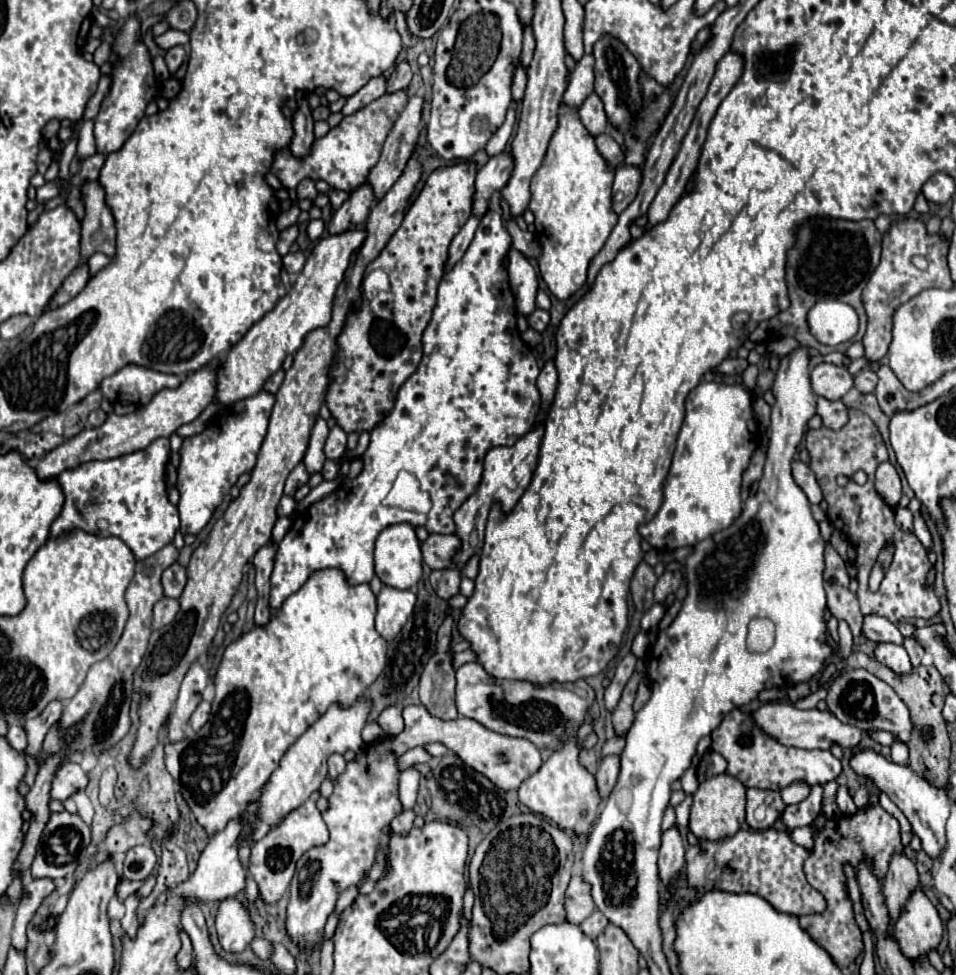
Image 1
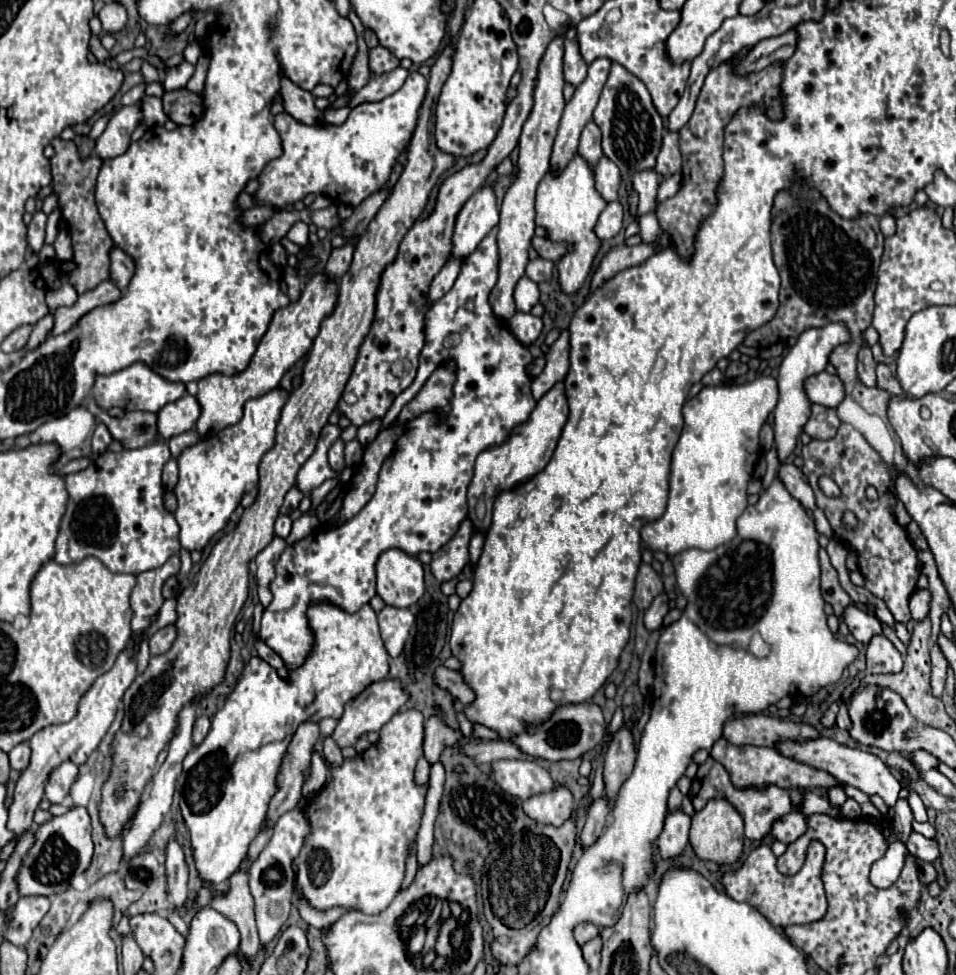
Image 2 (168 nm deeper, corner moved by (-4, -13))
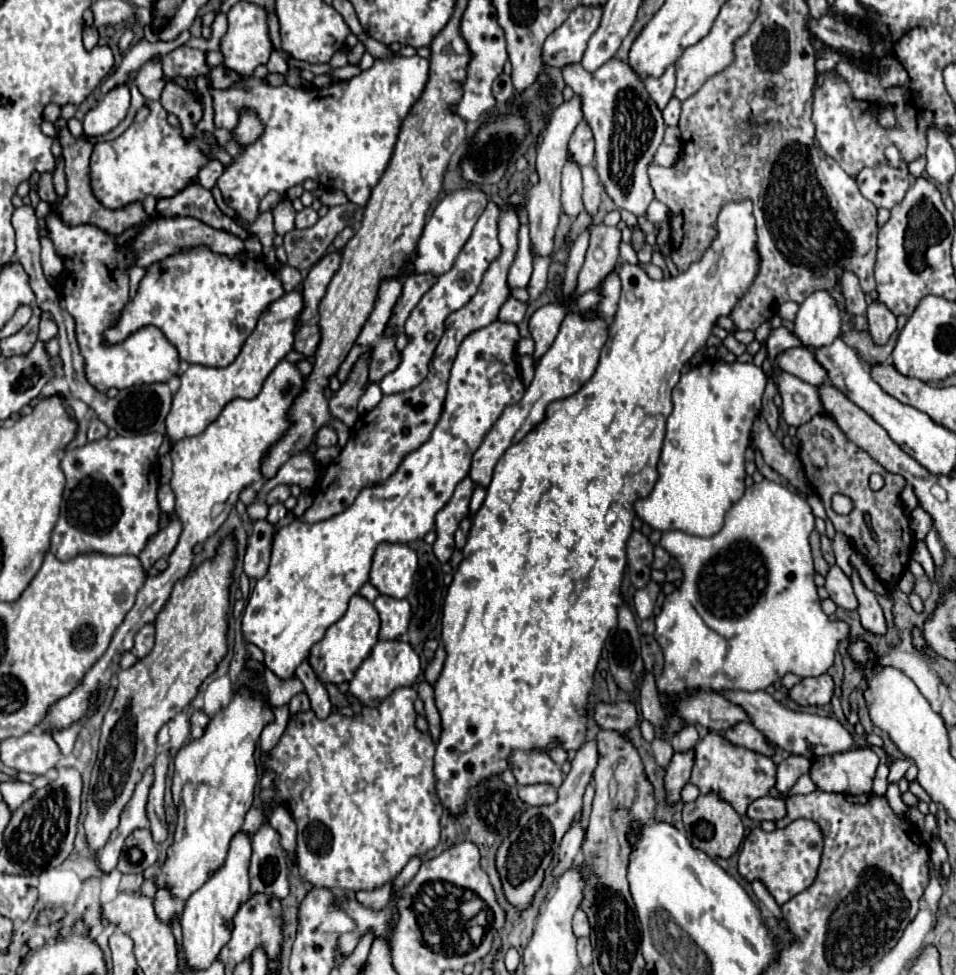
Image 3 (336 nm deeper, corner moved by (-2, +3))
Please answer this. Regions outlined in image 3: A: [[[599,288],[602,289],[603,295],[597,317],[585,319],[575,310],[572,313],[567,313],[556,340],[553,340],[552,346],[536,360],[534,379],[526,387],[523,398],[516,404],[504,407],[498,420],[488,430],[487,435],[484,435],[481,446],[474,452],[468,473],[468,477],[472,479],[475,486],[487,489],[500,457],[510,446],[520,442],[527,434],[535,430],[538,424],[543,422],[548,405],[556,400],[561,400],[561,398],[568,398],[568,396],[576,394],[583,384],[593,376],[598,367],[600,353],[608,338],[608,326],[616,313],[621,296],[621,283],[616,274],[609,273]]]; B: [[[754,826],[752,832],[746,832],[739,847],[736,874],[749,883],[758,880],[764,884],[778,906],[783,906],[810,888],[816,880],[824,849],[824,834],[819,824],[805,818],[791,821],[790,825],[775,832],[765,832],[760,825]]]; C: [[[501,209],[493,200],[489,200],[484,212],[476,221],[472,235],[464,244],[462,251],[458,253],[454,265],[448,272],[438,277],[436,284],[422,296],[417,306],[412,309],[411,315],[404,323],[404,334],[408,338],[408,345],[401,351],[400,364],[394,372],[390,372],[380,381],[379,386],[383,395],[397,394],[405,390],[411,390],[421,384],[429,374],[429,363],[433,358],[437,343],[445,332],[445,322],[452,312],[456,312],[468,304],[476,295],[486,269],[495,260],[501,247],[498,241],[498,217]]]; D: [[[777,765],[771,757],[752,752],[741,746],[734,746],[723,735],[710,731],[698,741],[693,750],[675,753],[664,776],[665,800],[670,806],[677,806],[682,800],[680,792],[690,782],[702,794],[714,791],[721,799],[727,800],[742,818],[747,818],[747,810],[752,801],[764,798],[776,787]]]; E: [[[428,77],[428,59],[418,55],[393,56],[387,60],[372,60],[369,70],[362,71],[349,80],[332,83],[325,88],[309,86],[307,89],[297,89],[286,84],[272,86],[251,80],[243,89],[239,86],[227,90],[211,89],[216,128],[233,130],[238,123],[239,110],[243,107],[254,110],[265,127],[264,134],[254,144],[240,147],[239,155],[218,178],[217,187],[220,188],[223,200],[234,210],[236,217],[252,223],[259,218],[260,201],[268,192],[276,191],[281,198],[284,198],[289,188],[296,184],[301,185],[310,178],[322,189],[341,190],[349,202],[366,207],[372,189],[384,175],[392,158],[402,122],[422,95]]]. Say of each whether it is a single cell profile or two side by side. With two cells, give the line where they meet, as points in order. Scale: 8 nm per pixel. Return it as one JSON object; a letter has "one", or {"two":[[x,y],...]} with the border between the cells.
{"A":"one","B":"one","C":"one","D":{"two":[[693,750],[693,764],[689,781]]},"E":"one"}

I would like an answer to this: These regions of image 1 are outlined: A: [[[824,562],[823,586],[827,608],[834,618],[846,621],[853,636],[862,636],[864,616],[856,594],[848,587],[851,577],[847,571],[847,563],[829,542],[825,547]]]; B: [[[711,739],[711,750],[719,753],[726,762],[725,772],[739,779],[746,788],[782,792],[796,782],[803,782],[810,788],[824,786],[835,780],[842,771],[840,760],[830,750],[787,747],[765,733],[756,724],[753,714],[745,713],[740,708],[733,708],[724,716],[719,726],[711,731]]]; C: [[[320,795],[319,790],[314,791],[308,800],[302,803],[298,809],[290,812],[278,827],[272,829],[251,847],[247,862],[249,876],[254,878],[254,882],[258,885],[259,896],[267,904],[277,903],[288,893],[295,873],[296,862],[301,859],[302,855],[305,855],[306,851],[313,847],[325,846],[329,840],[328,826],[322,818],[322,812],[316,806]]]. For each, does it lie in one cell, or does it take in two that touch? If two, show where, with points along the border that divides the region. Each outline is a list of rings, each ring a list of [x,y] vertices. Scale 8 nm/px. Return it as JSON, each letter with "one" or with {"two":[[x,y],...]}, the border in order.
{"A":"one","B":"one","C":"one"}

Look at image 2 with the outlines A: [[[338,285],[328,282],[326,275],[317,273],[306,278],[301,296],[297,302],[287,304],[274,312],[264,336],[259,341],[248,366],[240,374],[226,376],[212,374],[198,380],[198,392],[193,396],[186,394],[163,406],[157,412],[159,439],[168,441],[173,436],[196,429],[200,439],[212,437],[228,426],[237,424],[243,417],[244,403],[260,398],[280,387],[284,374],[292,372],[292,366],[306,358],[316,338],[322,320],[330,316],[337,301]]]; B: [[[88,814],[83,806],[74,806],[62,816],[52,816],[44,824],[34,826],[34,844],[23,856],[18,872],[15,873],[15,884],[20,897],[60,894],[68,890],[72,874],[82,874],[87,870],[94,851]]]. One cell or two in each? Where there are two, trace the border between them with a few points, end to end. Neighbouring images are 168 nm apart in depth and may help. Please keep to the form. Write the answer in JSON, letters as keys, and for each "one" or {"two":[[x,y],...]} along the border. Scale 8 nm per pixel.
{"A":{"two":[[195,396],[199,405],[199,415],[194,424],[195,428]]},"B":"one"}

